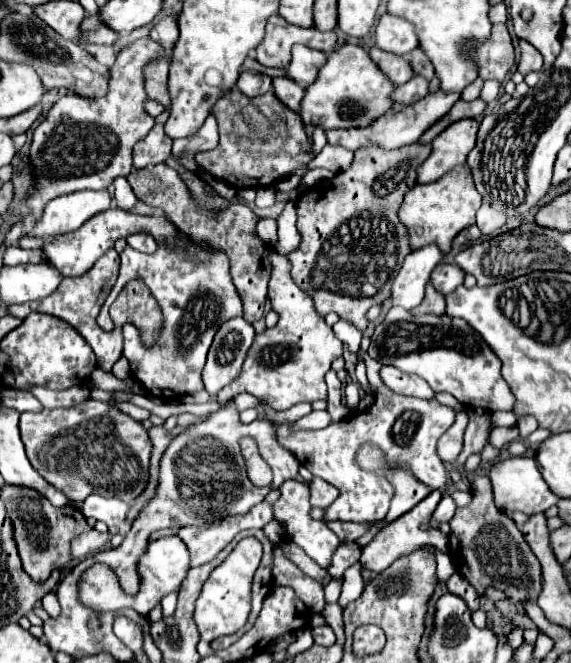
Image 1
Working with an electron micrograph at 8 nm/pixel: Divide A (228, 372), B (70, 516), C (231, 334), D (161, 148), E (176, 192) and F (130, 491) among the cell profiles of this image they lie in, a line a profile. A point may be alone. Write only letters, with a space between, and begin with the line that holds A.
A C
B
D
E
F

